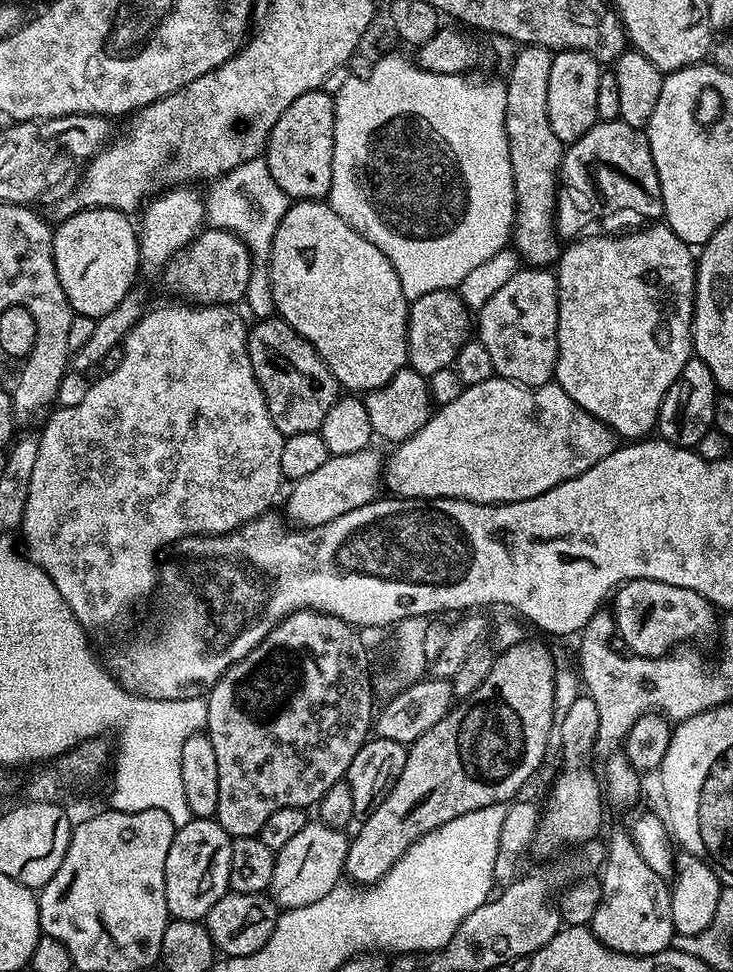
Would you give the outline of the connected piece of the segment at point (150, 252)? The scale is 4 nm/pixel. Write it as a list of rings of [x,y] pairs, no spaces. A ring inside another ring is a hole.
[[[172,186],[169,192],[161,196],[153,195],[143,205],[144,217],[138,220],[140,238],[140,263],[145,269],[163,269],[164,265],[176,253],[182,251],[200,235],[206,224],[204,202],[201,193],[196,193],[192,186]],[[156,196],[156,197],[155,197]]]

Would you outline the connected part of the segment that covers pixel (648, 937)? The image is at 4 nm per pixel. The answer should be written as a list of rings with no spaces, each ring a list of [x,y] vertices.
[[[627,831],[616,832],[612,841],[607,841],[606,859],[598,873],[598,883],[600,901],[590,927],[607,948],[631,956],[649,956],[670,947],[674,933],[669,881],[654,874],[654,870],[642,862],[642,854],[638,854],[638,846],[634,846]]]

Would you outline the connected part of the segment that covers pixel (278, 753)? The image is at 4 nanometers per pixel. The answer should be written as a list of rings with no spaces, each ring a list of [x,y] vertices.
[[[301,610],[292,612],[286,619],[275,624],[234,666],[222,674],[220,681],[212,687],[206,699],[208,702],[208,726],[206,734],[214,746],[214,758],[218,758],[218,810],[215,820],[228,831],[228,835],[235,838],[238,836],[259,836],[262,826],[266,826],[266,818],[274,814],[274,810],[286,810],[287,808],[311,809],[319,804],[320,799],[335,783],[343,781],[348,774],[350,762],[354,762],[354,754],[364,741],[369,739],[374,728],[374,707],[372,708],[372,694],[374,696],[374,676],[368,673],[368,648],[364,645],[364,640],[353,625],[346,623],[342,618],[331,616],[325,612],[314,612],[311,610]]]

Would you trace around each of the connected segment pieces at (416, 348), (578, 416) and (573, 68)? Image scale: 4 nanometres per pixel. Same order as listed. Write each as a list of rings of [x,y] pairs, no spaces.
[[[430,290],[408,306],[408,363],[418,374],[430,377],[438,370],[451,368],[458,358],[458,350],[473,335],[474,316],[456,290]]]
[[[493,374],[486,382],[467,385],[464,392],[458,394],[458,398],[454,398],[454,402],[439,405],[426,422],[426,426],[422,426],[422,430],[418,430],[418,434],[401,440],[399,444],[395,445],[391,449],[392,457],[389,460],[387,457],[386,463],[383,465],[382,484],[383,487],[386,486],[392,491],[389,493],[393,497],[402,500],[440,500],[442,498],[450,498],[451,500],[469,500],[475,504],[509,504],[519,500],[529,500],[538,494],[546,494],[546,490],[558,486],[563,480],[574,478],[578,474],[590,470],[590,466],[602,462],[602,458],[610,455],[616,447],[618,447],[616,433],[612,429],[607,428],[598,418],[586,414],[586,410],[579,408],[574,402],[574,398],[570,398],[570,394],[566,394],[566,390],[562,390],[559,384],[553,382],[551,384],[543,384],[537,388],[527,388],[525,384],[516,384],[512,380],[503,380],[500,376]]]
[[[557,52],[552,57],[546,86],[546,114],[550,114],[550,130],[558,134],[565,146],[582,138],[586,130],[598,123],[598,78],[601,71],[600,61],[585,52]]]

